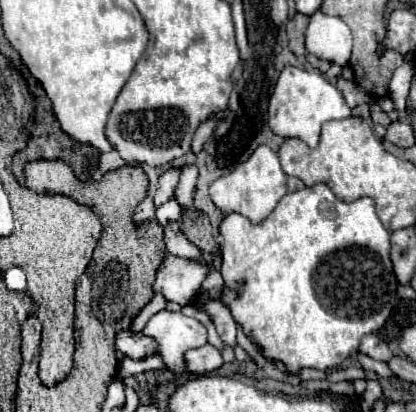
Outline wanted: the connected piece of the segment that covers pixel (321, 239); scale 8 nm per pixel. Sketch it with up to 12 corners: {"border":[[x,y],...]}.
{"border":[[326,184],[220,224],[222,304],[330,370],[396,304],[372,198]]}

